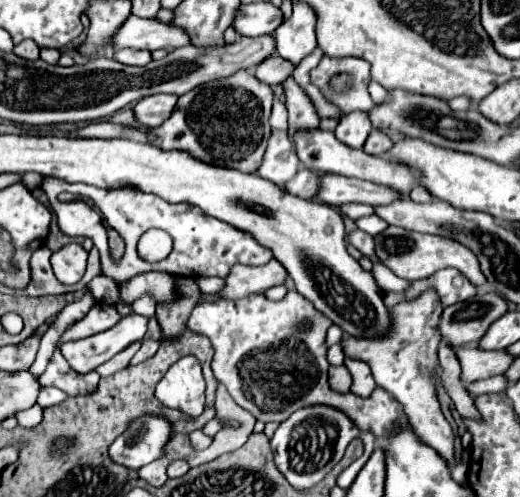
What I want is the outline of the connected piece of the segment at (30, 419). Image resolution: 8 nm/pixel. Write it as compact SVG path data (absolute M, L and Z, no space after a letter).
M32 405L30 409L26 409L26 411L20 411L16 417L18 417L18 423L22 425L22 427L28 427L28 429L32 429L32 427L36 427L40 421L42 421L42 407L40 405Z

